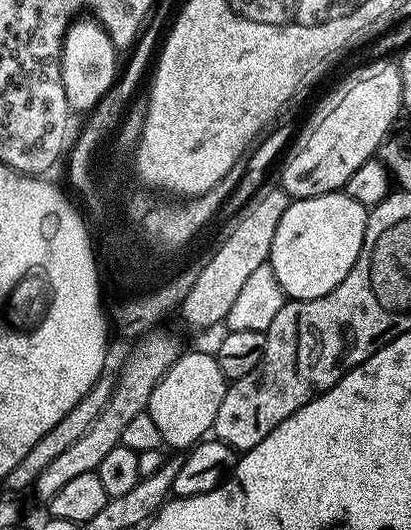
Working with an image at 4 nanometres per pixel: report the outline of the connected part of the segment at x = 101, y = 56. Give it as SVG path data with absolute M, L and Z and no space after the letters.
M79 16L70 23L62 45L60 72L64 80L66 104L71 111L89 112L112 88L120 74L119 51L112 44L108 32L93 16Z

